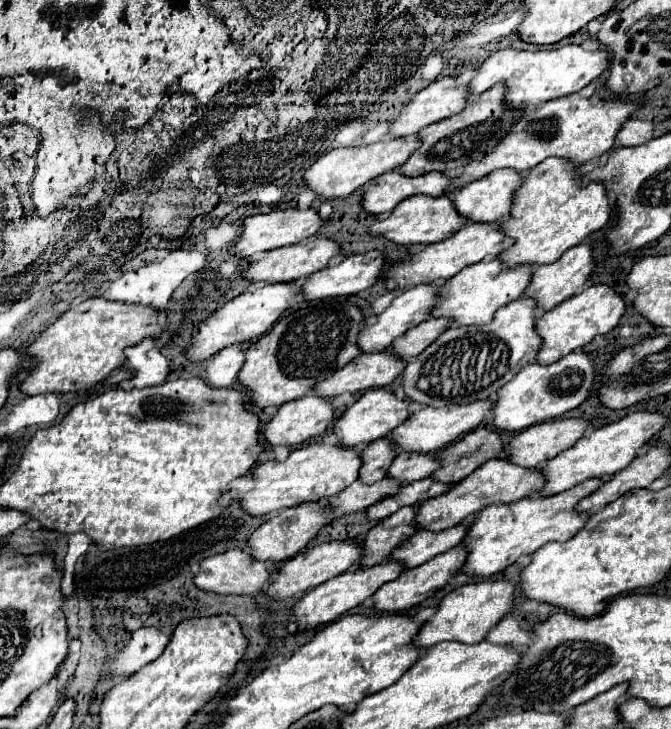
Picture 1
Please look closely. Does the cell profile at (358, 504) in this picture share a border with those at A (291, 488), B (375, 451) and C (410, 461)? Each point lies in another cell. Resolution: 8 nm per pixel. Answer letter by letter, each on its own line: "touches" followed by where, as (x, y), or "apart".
A: touches (343, 489)
B: touches (373, 482)
C: touches (395, 478)

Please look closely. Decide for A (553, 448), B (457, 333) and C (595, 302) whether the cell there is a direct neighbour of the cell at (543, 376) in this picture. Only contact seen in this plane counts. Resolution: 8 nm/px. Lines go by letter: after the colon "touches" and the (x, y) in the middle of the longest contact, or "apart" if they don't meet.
A: touches (537, 424)
B: touches (512, 379)
C: touches (555, 360)

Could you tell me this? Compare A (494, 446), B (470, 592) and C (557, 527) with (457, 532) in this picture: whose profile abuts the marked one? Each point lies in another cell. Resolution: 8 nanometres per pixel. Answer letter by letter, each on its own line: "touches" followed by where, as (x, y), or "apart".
A: apart
B: apart
C: touches (467, 531)

